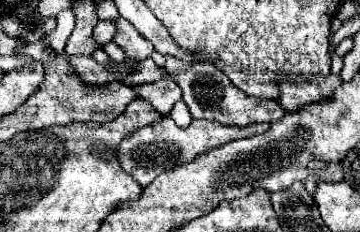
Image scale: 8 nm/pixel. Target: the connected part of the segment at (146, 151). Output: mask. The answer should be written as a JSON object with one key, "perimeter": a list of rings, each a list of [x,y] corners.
{"perimeter":[[[162,118],[150,126],[144,126],[142,130],[136,130],[130,138],[124,138],[118,148],[118,160],[120,160],[120,166],[128,174],[132,174],[140,186],[148,186],[162,172],[188,164],[194,158],[198,158],[200,154],[212,150],[214,146],[224,146],[232,140],[262,134],[266,128],[268,128],[266,122],[254,122],[254,124],[240,128],[240,126],[226,126],[226,124],[220,124],[214,120],[192,120],[192,124],[188,128],[178,128],[172,118]]]}

